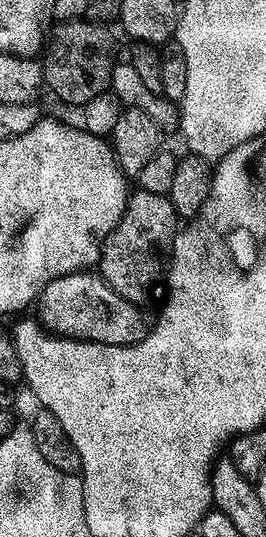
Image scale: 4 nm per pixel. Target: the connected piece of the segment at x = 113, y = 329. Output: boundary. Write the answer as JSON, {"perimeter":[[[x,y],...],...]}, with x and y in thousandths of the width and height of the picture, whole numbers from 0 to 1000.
{"perimeter":[[[308,505],[256,508],[162,534],[154,551],[132,562],[135,588],[192,620],[271,628],[278,635],[368,635],[391,642],[519,642],[568,618],[564,592],[545,592],[534,570],[462,557],[361,507]]]}

